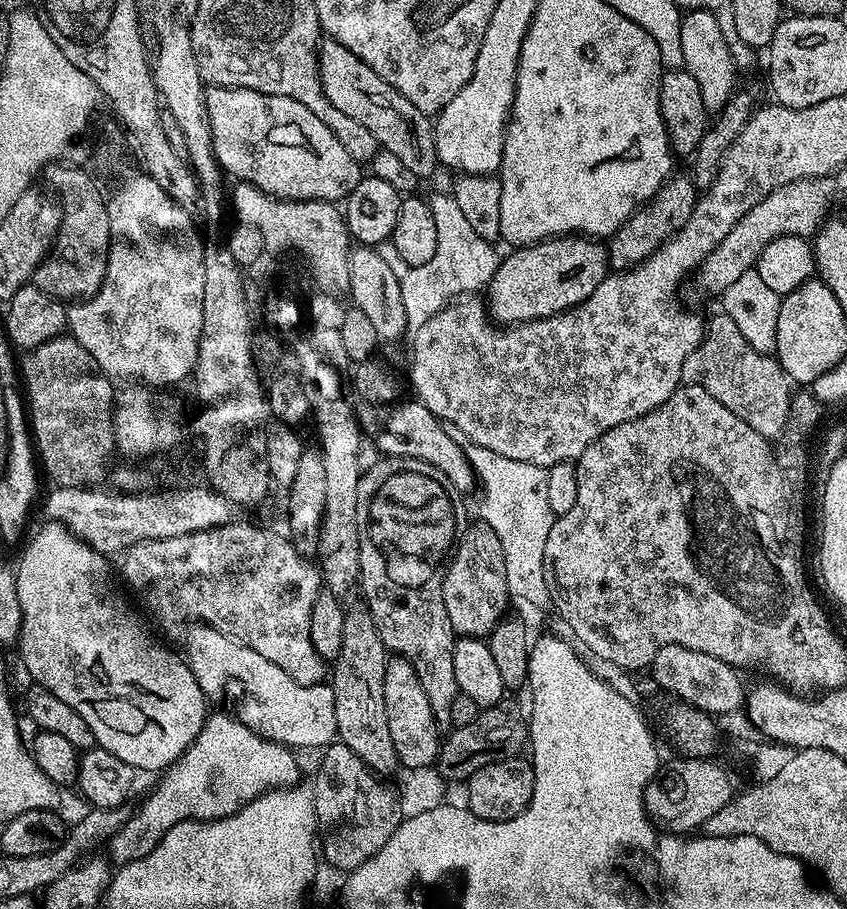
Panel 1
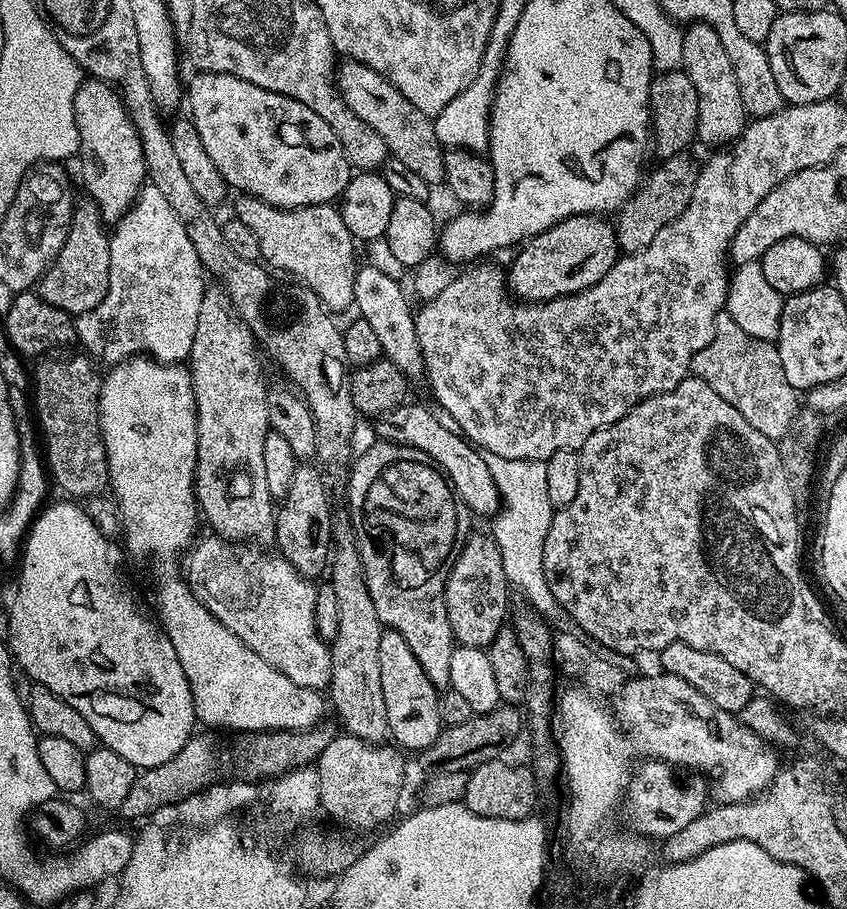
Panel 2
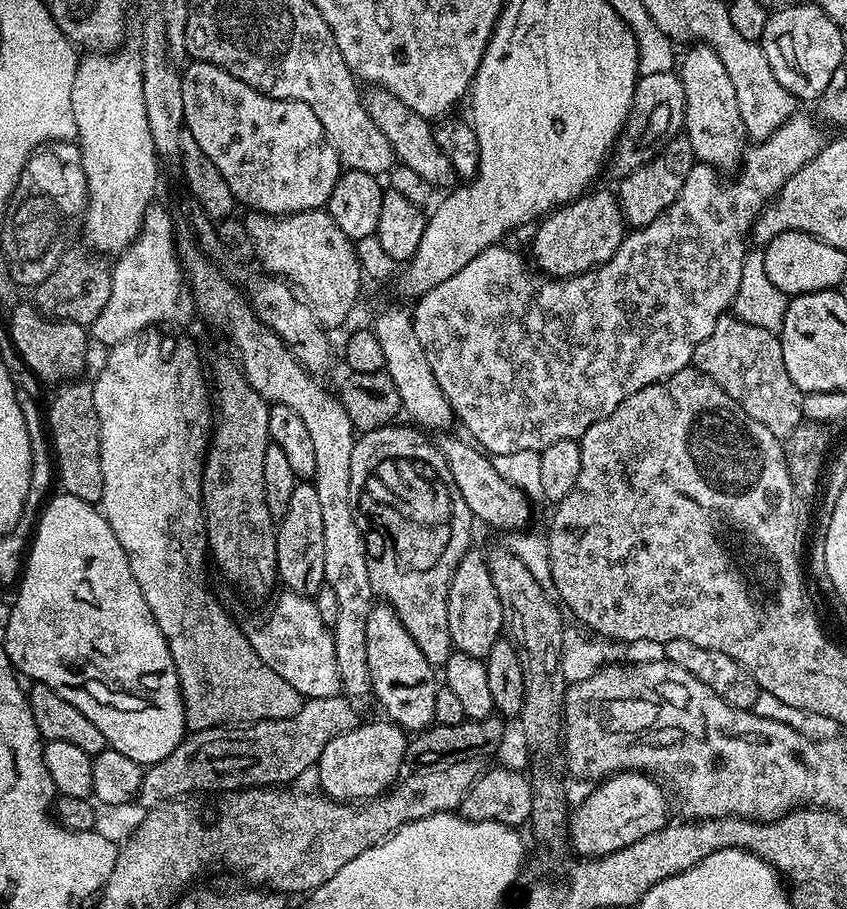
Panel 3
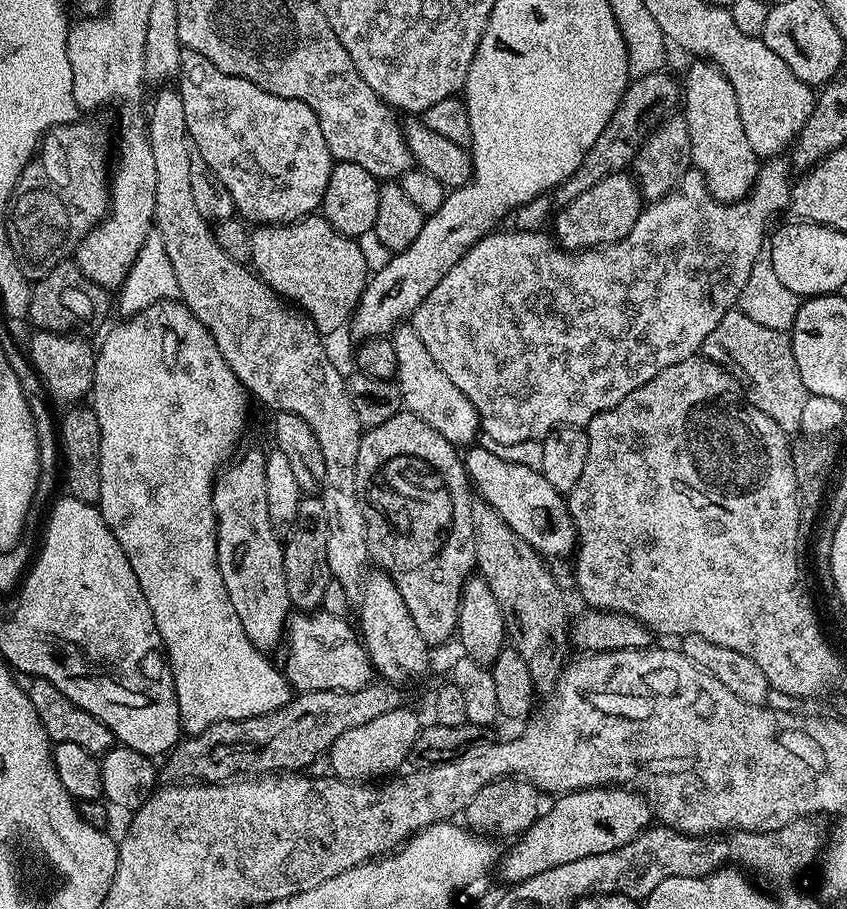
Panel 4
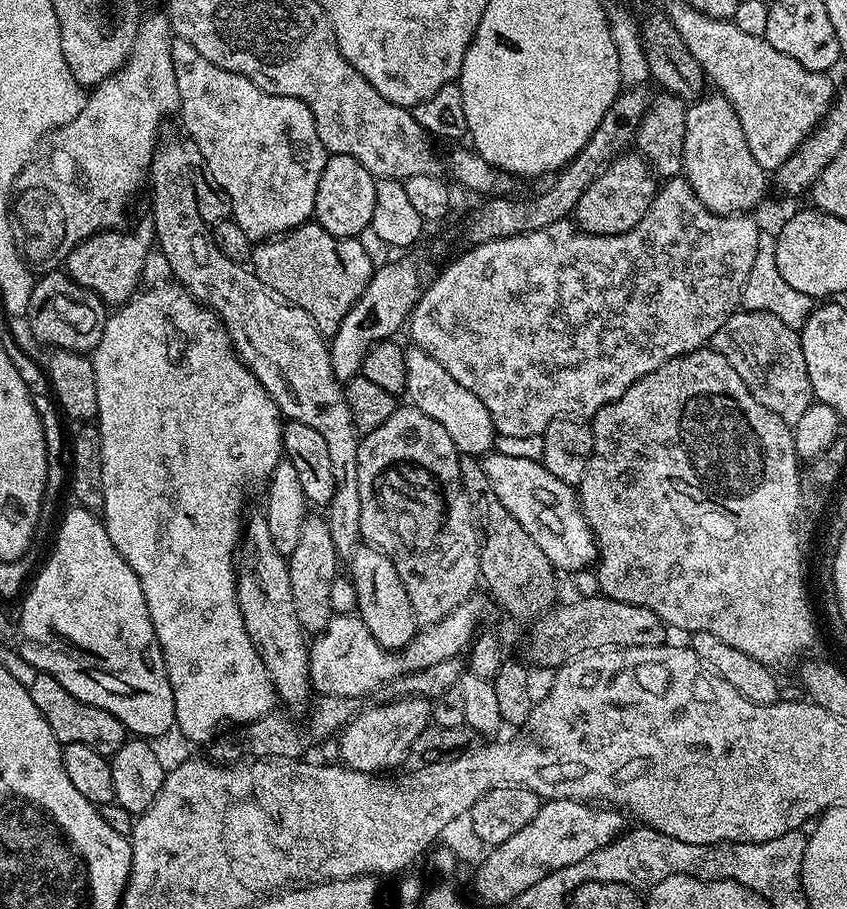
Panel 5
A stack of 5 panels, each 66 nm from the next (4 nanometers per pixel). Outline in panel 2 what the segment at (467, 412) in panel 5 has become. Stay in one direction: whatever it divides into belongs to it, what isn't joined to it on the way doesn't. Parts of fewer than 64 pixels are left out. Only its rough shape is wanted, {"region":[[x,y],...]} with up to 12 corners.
{"region":[[365,263],[354,308],[383,357],[409,380],[424,376],[414,308],[400,280]]}

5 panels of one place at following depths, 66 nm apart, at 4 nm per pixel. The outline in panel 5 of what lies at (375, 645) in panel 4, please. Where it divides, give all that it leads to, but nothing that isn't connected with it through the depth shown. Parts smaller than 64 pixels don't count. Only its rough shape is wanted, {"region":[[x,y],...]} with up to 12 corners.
{"region":[[371,546],[350,557],[356,612],[383,648],[416,636],[394,562]]}

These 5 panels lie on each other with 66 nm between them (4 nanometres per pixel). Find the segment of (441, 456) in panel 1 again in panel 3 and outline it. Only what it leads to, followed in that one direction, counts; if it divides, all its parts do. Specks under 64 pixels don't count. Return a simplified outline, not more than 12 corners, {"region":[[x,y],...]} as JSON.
{"region":[[436,443],[479,523],[523,529],[529,493],[475,443]]}

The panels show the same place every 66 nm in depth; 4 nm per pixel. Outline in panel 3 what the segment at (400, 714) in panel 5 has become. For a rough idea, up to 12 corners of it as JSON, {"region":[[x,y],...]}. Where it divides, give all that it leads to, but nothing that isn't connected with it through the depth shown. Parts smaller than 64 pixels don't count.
{"region":[[387,718],[331,740],[318,767],[332,800],[401,779],[409,733]]}

